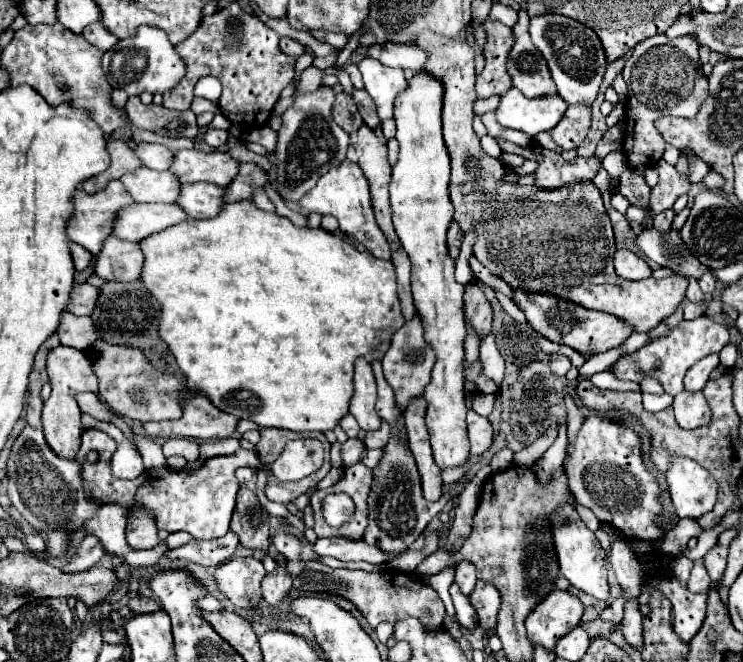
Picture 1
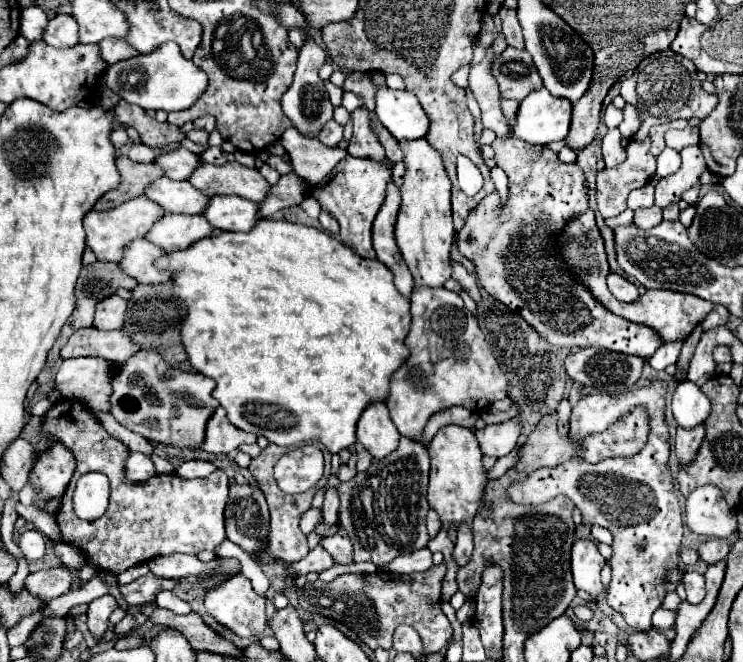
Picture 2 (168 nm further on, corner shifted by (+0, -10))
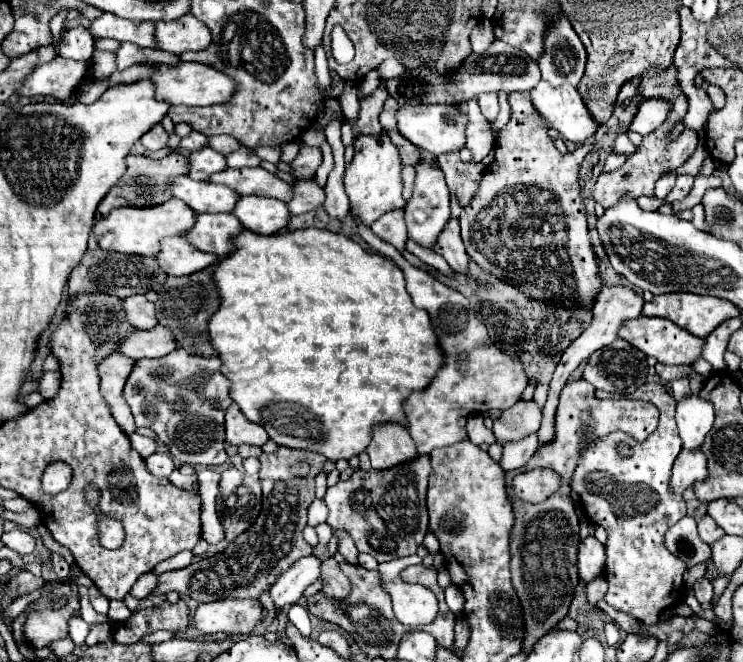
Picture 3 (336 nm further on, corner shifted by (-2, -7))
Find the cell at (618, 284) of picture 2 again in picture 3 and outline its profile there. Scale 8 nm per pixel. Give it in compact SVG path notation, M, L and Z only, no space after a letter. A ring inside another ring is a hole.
M602 286L600 294L598 294L598 300L592 308L592 322L590 326L564 350L558 366L556 366L556 372L554 372L554 378L550 382L550 390L548 390L548 400L546 400L546 406L542 410L542 426L538 430L538 438L540 438L540 444L546 444L550 442L550 438L554 436L554 412L556 412L556 406L558 406L558 394L560 390L564 388L568 376L574 372L574 368L578 368L582 364L582 360L586 360L592 352L596 352L598 348L604 348L606 344L612 344L616 338L618 338L618 328L622 326L624 320L630 320L630 318L638 318L640 312L642 312L642 296L638 292L634 292L632 288L628 286Z

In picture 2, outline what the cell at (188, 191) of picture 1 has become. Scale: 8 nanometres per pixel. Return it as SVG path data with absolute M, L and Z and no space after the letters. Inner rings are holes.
M216 195L202 215L220 231L250 231L260 221L256 203L244 197Z

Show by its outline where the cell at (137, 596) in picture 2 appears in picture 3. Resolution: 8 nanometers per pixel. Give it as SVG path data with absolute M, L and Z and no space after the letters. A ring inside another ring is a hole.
M280 446L272 454L262 454L260 484L262 484L264 500L262 500L262 512L258 520L254 522L254 528L238 536L236 542L232 542L224 552L212 558L198 560L182 570L160 574L158 584L152 590L152 596L168 594L174 590L178 594L186 594L194 598L196 602L214 602L224 598L258 598L266 588L274 584L274 580L286 568L290 568L298 558L308 556L312 552L312 546L304 540L302 530L306 526L306 510L316 498L314 486L306 490L274 490L278 482L292 480L288 468L294 460L300 460L300 458L312 458L312 478L316 478L322 472L326 462L322 454L316 454L316 452L302 454L302 450L292 450L286 446Z

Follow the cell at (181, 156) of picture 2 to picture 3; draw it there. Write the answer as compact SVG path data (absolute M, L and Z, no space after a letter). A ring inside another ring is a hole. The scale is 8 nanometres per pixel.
M202 148L190 154L190 170L188 176L192 180L208 180L210 174L226 168L226 158L212 148Z

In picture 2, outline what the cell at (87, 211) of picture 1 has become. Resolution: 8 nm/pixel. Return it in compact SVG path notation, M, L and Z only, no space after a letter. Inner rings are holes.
M148 197L130 199L130 201L122 203L120 207L108 209L108 211L92 209L84 217L86 245L94 251L96 259L100 259L100 261L120 261L124 257L124 247L128 243L132 243L132 239L144 237L152 229L152 223L156 223L156 219L160 219L160 215L166 215L166 211L158 203L152 203Z

